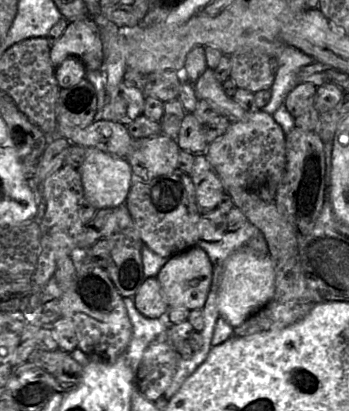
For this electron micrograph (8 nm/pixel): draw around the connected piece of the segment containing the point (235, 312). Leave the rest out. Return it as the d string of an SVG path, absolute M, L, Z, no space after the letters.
M246 246L232 253L223 264L217 294L220 318L225 319L233 328L236 328L261 311L274 295L275 277L275 267L270 255L255 254Z

